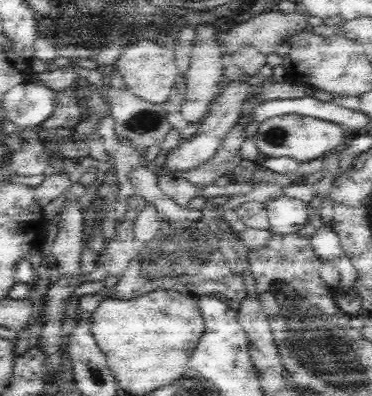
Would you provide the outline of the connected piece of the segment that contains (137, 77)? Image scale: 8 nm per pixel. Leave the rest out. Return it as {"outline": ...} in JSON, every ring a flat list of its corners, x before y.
{"outline":[[140,40,122,53,115,67,117,73,121,73,126,88,143,101,162,104,169,97,178,75,174,51,151,40]]}

